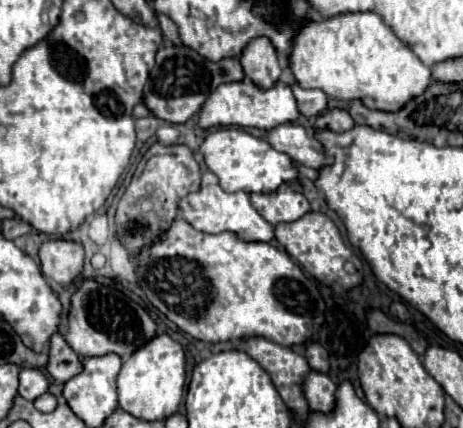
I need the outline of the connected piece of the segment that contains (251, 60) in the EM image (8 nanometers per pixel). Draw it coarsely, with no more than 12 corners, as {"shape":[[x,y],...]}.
{"shape":[[268,38],[244,48],[244,74],[262,90],[282,78]]}

